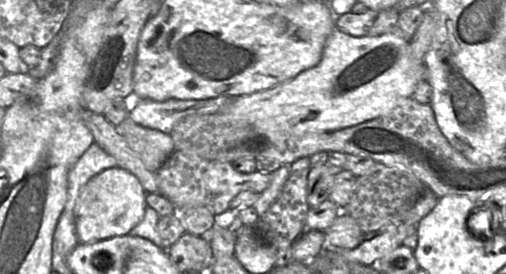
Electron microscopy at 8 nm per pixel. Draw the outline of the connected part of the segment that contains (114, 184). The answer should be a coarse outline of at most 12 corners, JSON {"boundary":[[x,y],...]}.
{"boundary":[[129,171],[91,178],[74,208],[81,243],[129,235],[147,192]]}

